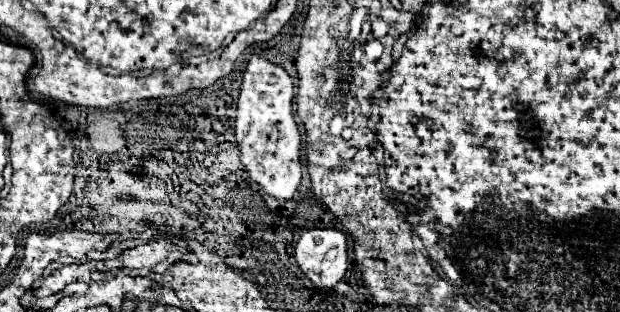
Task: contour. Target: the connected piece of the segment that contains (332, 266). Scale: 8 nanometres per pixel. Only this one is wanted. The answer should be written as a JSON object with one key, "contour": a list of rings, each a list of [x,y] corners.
{"contour":[[[310,229],[298,239],[294,257],[316,289],[330,289],[342,281],[348,269],[346,251],[344,233],[336,229]]]}

